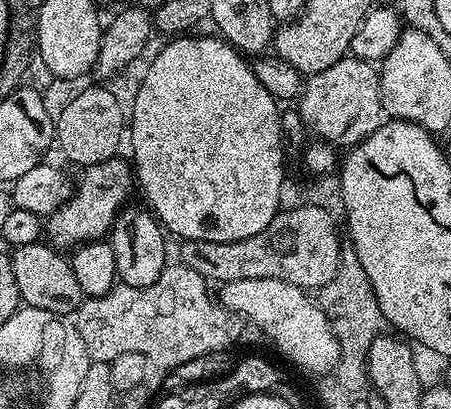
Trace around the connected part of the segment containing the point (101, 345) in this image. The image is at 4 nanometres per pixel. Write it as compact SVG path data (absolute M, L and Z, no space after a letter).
M182 261L168 262L167 268L148 287L130 287L124 283L116 285L101 297L84 298L83 304L75 310L73 326L78 329L81 341L85 341L87 358L96 363L111 363L121 353L141 353L148 364L159 367L183 367L202 355L223 351L230 343L239 339L240 316L219 302L209 288L209 280L201 277L197 269L189 269Z

